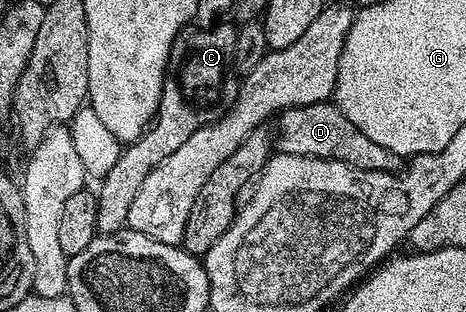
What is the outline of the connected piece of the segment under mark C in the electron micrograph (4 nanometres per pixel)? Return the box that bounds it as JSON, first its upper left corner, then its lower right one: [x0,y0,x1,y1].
[96,21,241,235]

